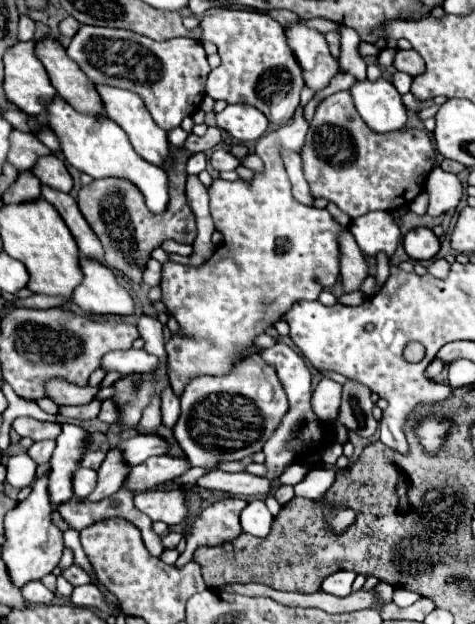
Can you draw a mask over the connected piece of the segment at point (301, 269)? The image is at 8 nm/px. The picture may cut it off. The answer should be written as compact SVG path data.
M303 106L297 108L295 118L281 126L279 130L263 136L255 150L257 156L265 162L265 172L255 174L253 182L227 182L217 178L209 188L211 198L211 216L215 228L223 234L221 246L215 254L201 264L199 268L189 266L181 270L181 264L167 262L163 264L163 304L179 322L183 336L173 336L165 344L167 350L167 376L177 396L181 396L183 386L203 374L225 374L231 364L237 362L237 356L253 346L253 338L273 326L283 314L293 306L295 300L317 300L323 288L329 288L339 278L339 230L341 226L331 218L327 210L317 210L295 202L291 194L291 184L287 182L287 172L283 170L279 148L301 150L307 136L309 122L303 118Z

